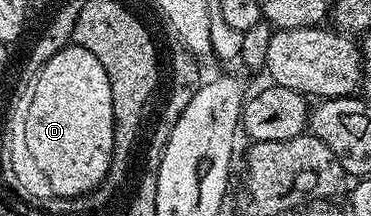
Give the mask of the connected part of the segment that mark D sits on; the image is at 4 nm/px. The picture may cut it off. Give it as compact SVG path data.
M73 43L56 51L36 75L38 89L28 108L32 116L26 120L26 138L32 141L32 151L40 163L51 168L55 189L62 189L67 197L91 193L104 180L114 154L108 75L104 75L104 67L92 51Z

